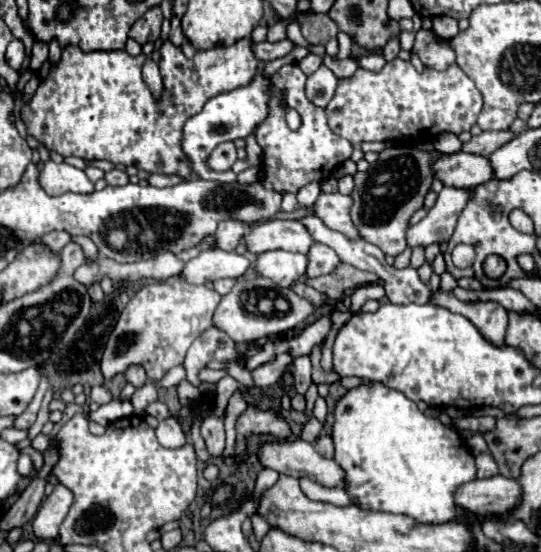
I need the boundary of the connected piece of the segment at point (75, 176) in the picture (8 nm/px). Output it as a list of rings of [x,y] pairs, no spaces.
[[[48,159],[42,165],[38,183],[48,195],[62,195],[68,191],[72,193],[92,193],[94,191],[94,185],[88,181],[82,169],[76,169],[68,163],[56,163],[52,159]]]

